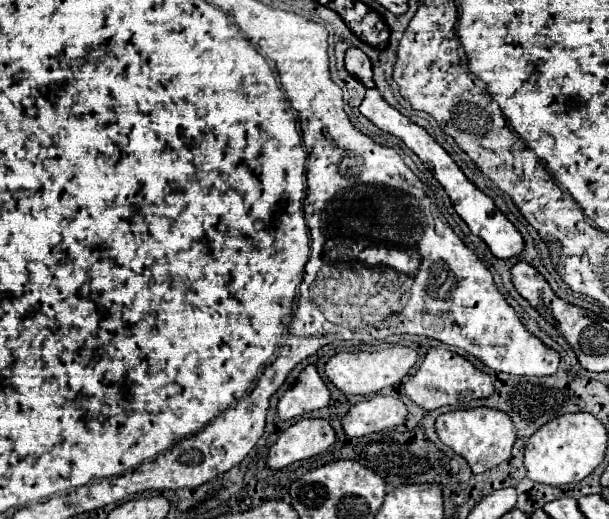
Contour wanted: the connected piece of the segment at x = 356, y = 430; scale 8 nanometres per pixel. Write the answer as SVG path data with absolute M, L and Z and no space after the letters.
M374 396L354 404L342 418L342 426L350 438L360 438L392 426L400 426L406 422L406 418L408 408L400 398Z

